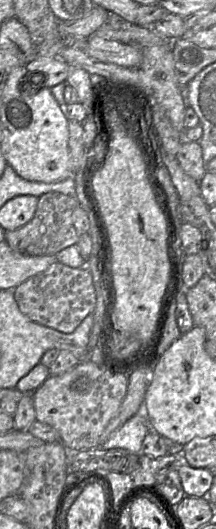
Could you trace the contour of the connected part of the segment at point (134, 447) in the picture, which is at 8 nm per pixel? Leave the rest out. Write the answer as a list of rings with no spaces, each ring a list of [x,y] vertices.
[[[138,413],[117,429],[110,438],[101,443],[101,448],[123,448],[134,454],[142,454],[141,448],[145,436],[150,432],[148,420],[144,413]]]

